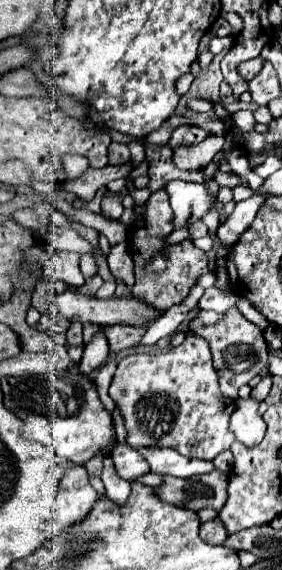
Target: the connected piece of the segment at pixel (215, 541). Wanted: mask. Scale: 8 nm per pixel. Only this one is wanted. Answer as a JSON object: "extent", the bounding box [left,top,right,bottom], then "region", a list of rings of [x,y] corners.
{"extent":[200,517,228,545],"region":[[[216,517],[216,519],[200,525],[200,537],[202,537],[202,541],[206,541],[210,545],[222,545],[224,539],[228,537],[228,533],[226,533],[226,527],[222,525],[222,521]]]}

